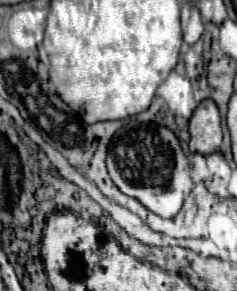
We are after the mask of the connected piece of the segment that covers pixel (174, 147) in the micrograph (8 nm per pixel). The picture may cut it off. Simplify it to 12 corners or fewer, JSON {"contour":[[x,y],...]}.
{"contour":[[128,120],[108,148],[116,186],[162,218],[194,188],[176,134]]}

